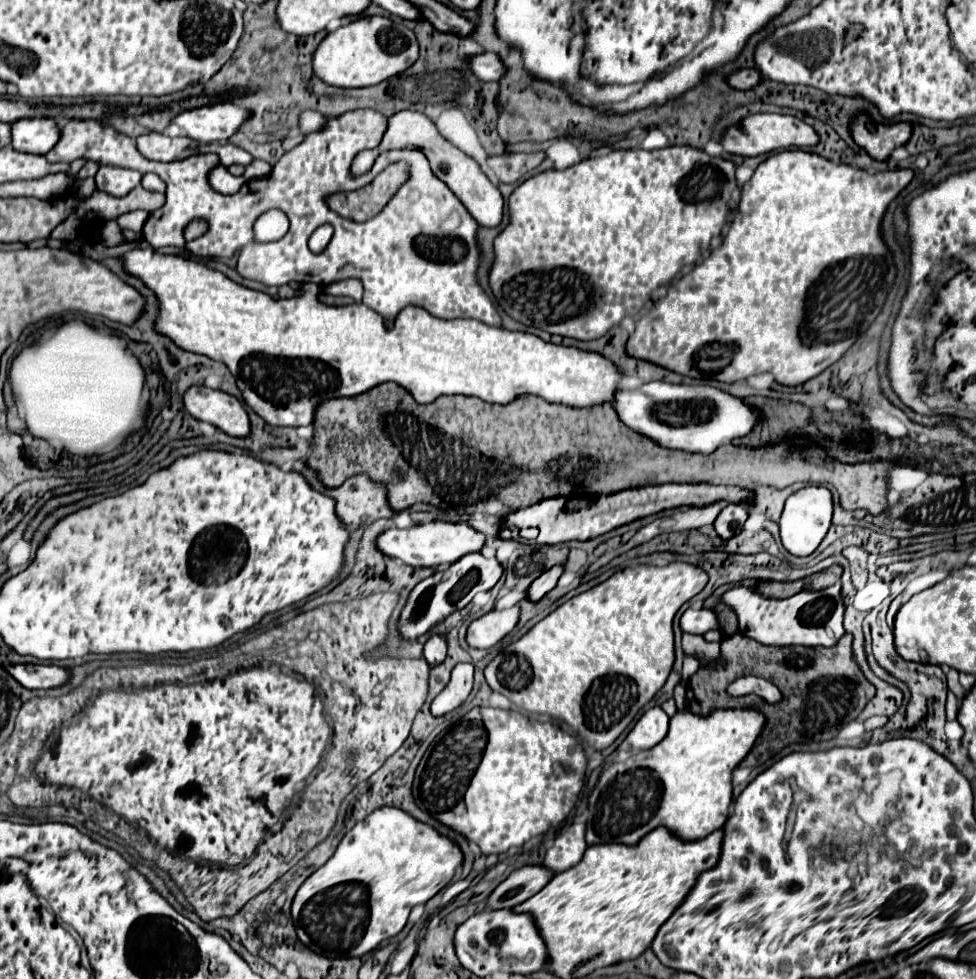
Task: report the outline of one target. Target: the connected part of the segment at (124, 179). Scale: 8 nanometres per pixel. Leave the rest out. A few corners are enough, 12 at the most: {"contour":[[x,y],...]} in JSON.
{"contour":[[101,166],[97,190],[125,196],[141,184],[137,170]]}

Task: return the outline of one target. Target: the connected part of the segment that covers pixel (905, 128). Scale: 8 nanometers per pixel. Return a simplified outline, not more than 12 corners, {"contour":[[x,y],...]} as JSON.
{"contour":[[851,124],[853,140],[883,162],[913,134],[911,124]]}

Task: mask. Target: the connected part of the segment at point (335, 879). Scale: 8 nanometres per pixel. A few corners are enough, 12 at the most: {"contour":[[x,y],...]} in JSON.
{"contour":[[383,806],[297,890],[297,936],[363,956],[461,864],[455,840]]}

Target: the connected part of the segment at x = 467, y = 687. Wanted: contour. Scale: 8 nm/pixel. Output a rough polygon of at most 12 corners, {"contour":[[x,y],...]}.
{"contour":[[457,664],[431,704],[433,716],[459,708],[473,688],[473,664]]}

